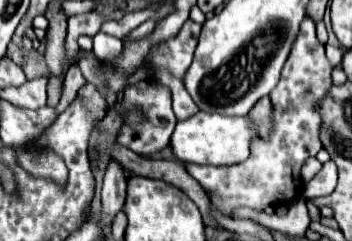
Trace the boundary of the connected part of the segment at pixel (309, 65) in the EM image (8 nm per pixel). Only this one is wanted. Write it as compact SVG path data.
M306 18L300 26L300 36L296 38L296 44L292 46L292 52L282 68L282 78L270 96L274 104L274 128L270 138L254 140L252 156L240 164L218 167L186 164L190 176L196 178L202 188L210 190L210 200L220 212L230 216L236 206L262 210L264 206L274 202L278 192L282 192L288 200L298 196L296 192L302 186L300 166L308 156L316 156L322 148L318 138L320 114L316 110L316 104L332 84L330 72L332 66L326 60L324 44L320 44L316 38L316 26Z

